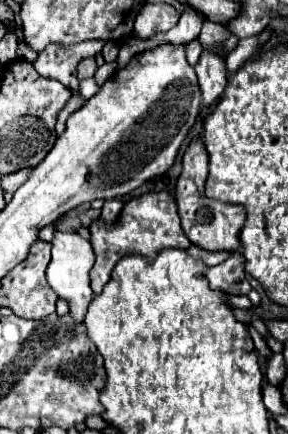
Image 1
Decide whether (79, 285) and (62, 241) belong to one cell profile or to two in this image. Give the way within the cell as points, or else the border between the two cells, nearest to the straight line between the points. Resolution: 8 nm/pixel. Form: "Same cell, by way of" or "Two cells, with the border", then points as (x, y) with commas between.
Same cell, by way of (70, 261)

